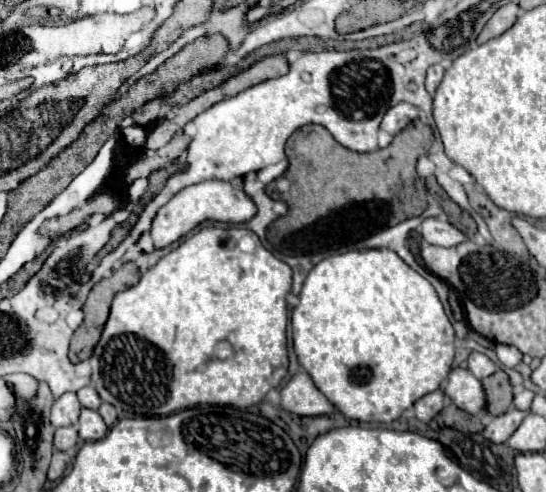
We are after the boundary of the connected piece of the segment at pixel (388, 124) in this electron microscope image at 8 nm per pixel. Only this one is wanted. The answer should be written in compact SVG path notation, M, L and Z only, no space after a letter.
M399 103L385 113L381 129L385 129L391 135L397 135L401 129L405 129L415 119L419 119L419 111L409 103Z

